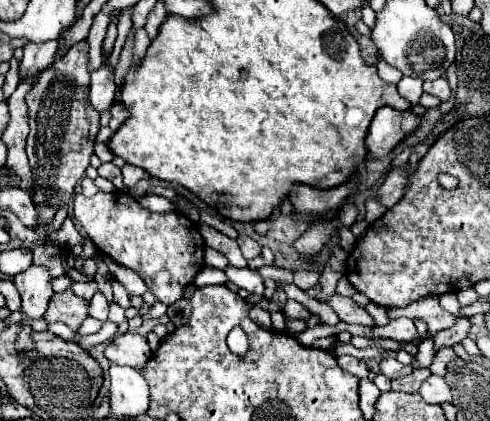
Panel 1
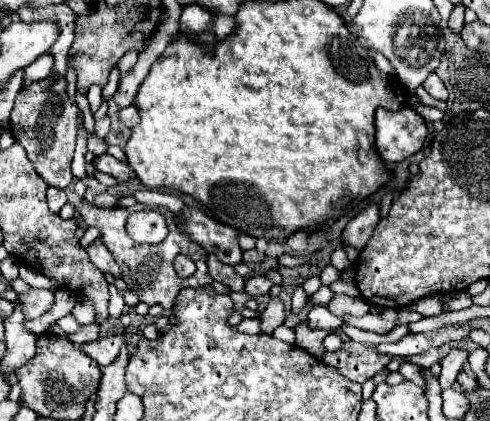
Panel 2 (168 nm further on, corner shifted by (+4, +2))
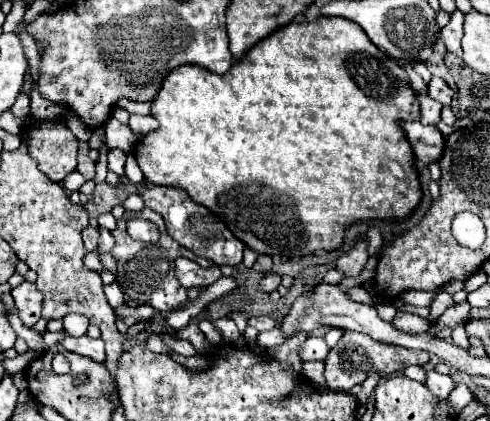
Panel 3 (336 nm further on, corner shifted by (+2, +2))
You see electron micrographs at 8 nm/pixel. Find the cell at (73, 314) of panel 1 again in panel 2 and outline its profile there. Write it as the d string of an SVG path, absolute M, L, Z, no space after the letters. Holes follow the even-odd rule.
M34 288L28 294L22 294L22 302L24 302L26 320L40 318L42 314L46 314L54 306L54 292Z

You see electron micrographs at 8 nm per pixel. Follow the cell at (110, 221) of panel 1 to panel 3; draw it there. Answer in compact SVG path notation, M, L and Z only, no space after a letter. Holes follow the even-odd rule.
M144 208L140 212L124 212L124 216L118 220L118 228L112 232L112 236L116 240L116 246L110 252L116 258L116 282L122 286L124 294L128 296L128 300L132 304L134 302L144 302L144 304L150 304L152 308L160 310L162 314L178 310L186 302L186 288L182 288L178 278L174 276L174 260L176 258L180 258L180 256L192 258L202 268L210 268L214 264L208 258L200 258L200 256L192 254L190 250L182 248L178 242L174 242L174 238L166 232L164 220L156 212L152 212L148 208ZM132 218L144 218L144 220L154 222L156 228L160 230L160 240L154 242L154 244L152 242L136 242L136 240L132 240L128 236L128 232L126 232L126 222L132 220Z

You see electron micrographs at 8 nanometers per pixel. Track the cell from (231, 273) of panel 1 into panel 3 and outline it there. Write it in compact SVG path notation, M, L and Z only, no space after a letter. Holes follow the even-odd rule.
M268 272L268 274L264 274L264 278L260 280L260 290L264 290L264 292L272 292L272 290L276 290L280 286L280 274L276 274L276 272Z

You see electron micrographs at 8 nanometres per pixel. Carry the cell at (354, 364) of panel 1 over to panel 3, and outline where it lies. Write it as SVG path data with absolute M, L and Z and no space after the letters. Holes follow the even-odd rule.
M344 332L340 342L326 356L326 364L324 364L326 372L324 372L324 376L326 376L326 382L328 382L330 388L348 390L348 388L354 388L354 386L362 384L374 372L378 372L380 376L390 376L390 374L402 372L410 364L424 366L424 364L428 364L428 360L430 360L428 352L408 350L408 348L402 348L402 346L380 344L380 342L372 340L368 334L362 334L362 332Z

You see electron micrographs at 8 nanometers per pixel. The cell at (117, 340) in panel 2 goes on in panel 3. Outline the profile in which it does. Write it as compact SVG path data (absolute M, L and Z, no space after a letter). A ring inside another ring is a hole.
M66 336L60 346L68 352L74 352L74 354L80 354L80 356L86 356L86 358L92 358L94 362L104 362L104 342L98 338L90 338L90 336L80 336L80 338L72 338L72 336Z

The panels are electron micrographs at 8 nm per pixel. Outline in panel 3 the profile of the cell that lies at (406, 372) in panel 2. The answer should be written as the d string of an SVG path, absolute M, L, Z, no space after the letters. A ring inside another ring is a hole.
M428 370L428 378L426 378L426 386L432 394L436 394L440 400L446 400L450 396L450 392L454 390L456 382L450 376L438 374L434 370Z

